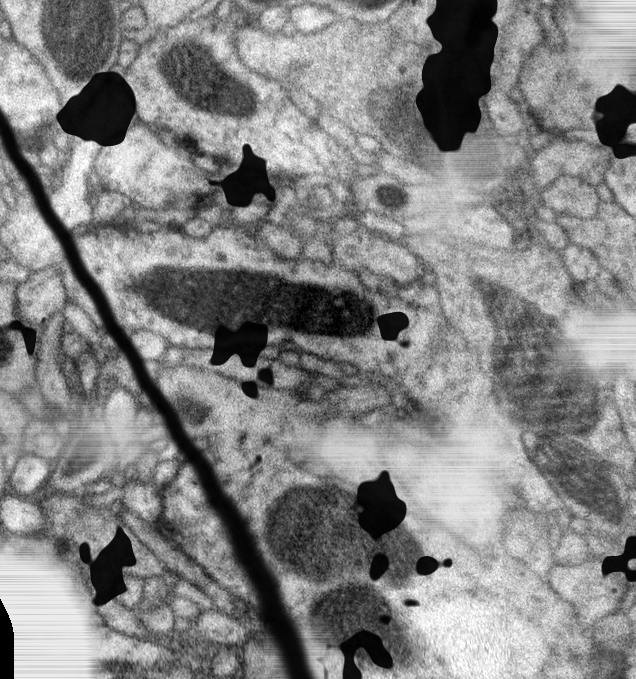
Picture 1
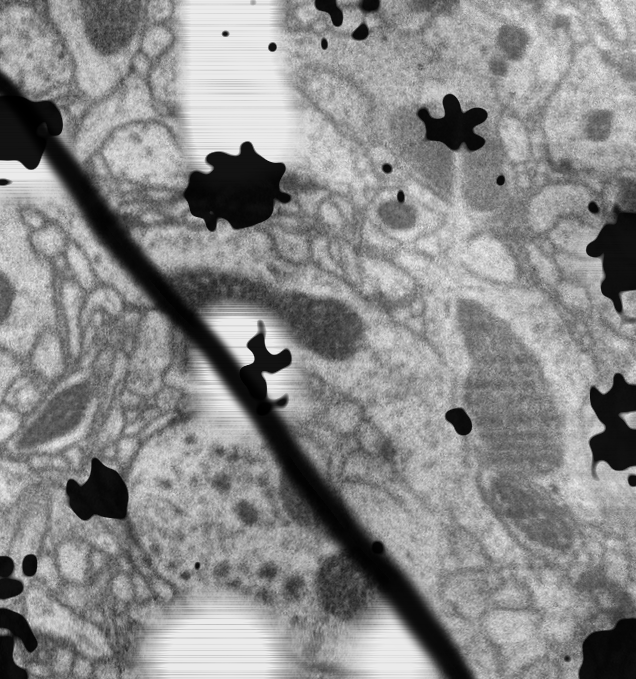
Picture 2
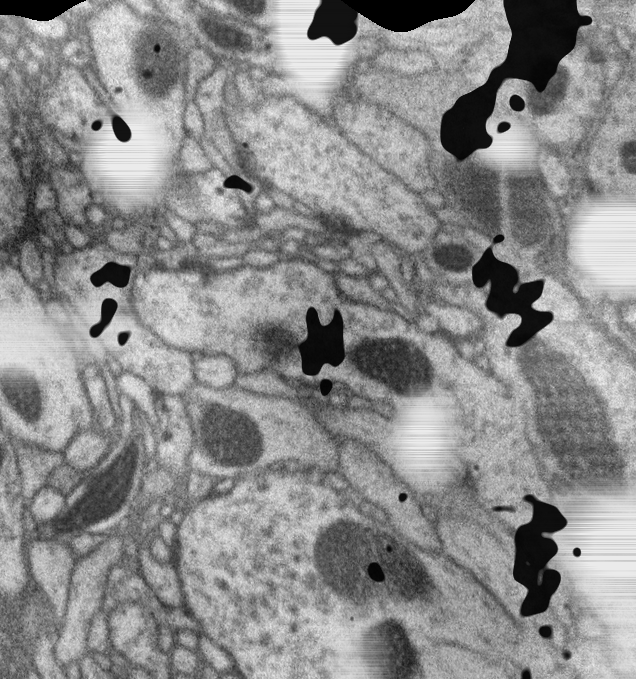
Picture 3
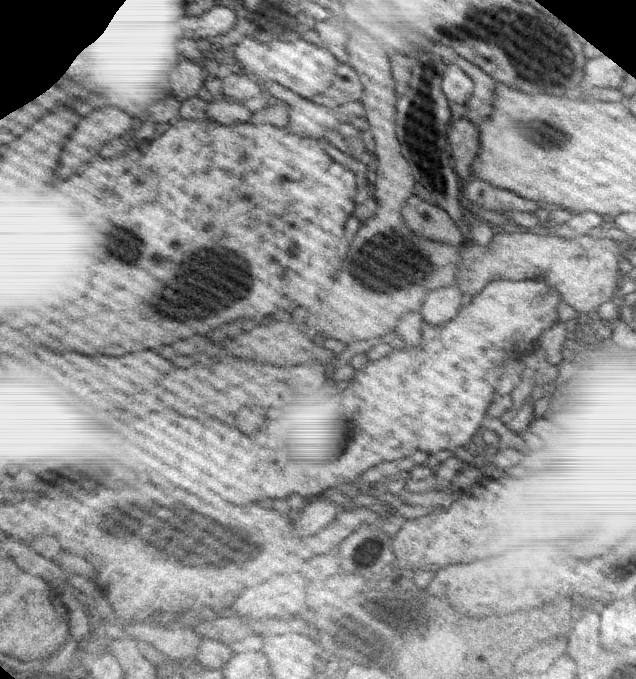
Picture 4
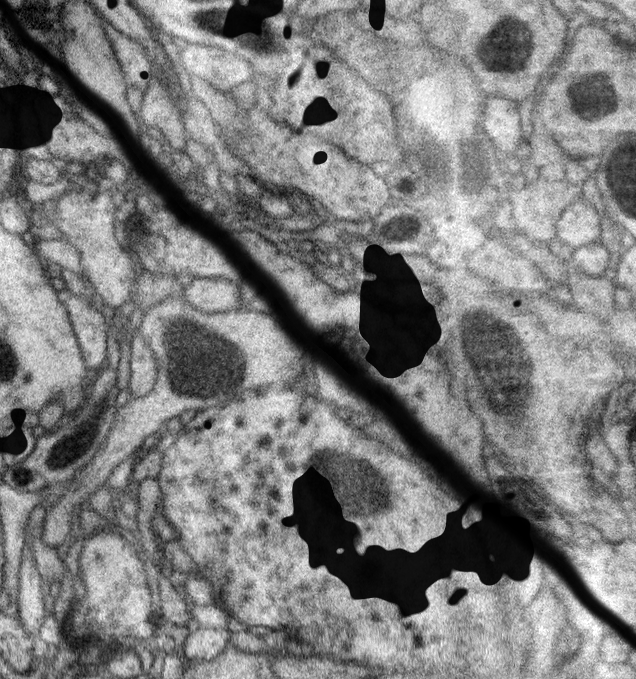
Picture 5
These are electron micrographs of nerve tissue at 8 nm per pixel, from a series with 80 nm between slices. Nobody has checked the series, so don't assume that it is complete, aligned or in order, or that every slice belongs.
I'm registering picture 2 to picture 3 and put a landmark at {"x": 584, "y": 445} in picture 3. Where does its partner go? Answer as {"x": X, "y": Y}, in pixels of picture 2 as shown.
{"x": 515, "y": 417}

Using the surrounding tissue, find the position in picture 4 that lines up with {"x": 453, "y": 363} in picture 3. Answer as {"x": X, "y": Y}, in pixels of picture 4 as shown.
{"x": 290, "y": 481}

